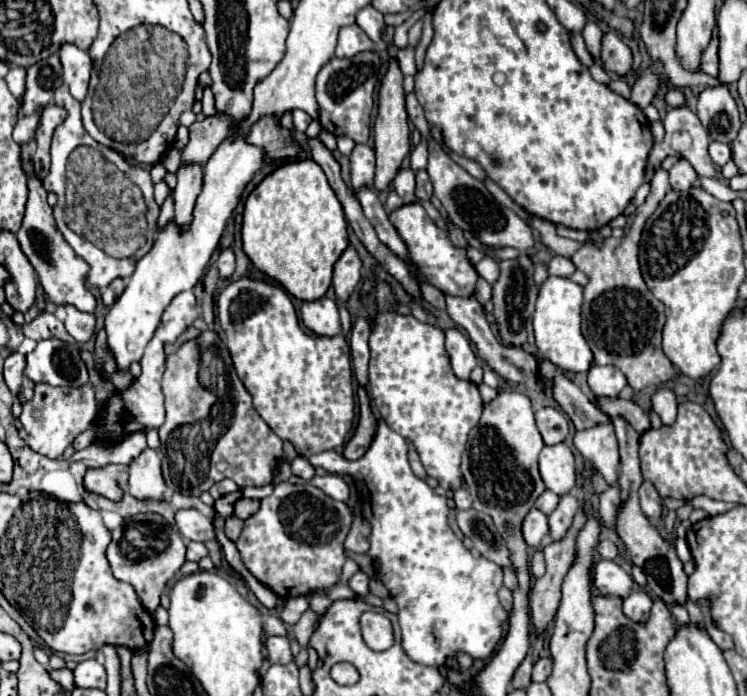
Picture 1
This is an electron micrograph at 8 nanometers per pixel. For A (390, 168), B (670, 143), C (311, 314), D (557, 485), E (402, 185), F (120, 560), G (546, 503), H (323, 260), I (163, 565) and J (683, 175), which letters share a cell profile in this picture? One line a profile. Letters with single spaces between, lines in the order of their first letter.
A
B
C
D
E
F I
G
H
J

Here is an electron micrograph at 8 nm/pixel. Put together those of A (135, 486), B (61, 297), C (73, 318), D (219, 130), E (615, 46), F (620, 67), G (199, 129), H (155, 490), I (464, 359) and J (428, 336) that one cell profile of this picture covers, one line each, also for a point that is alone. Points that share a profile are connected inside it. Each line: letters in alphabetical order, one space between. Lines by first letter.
A H
B
C
D G
E F
I
J

